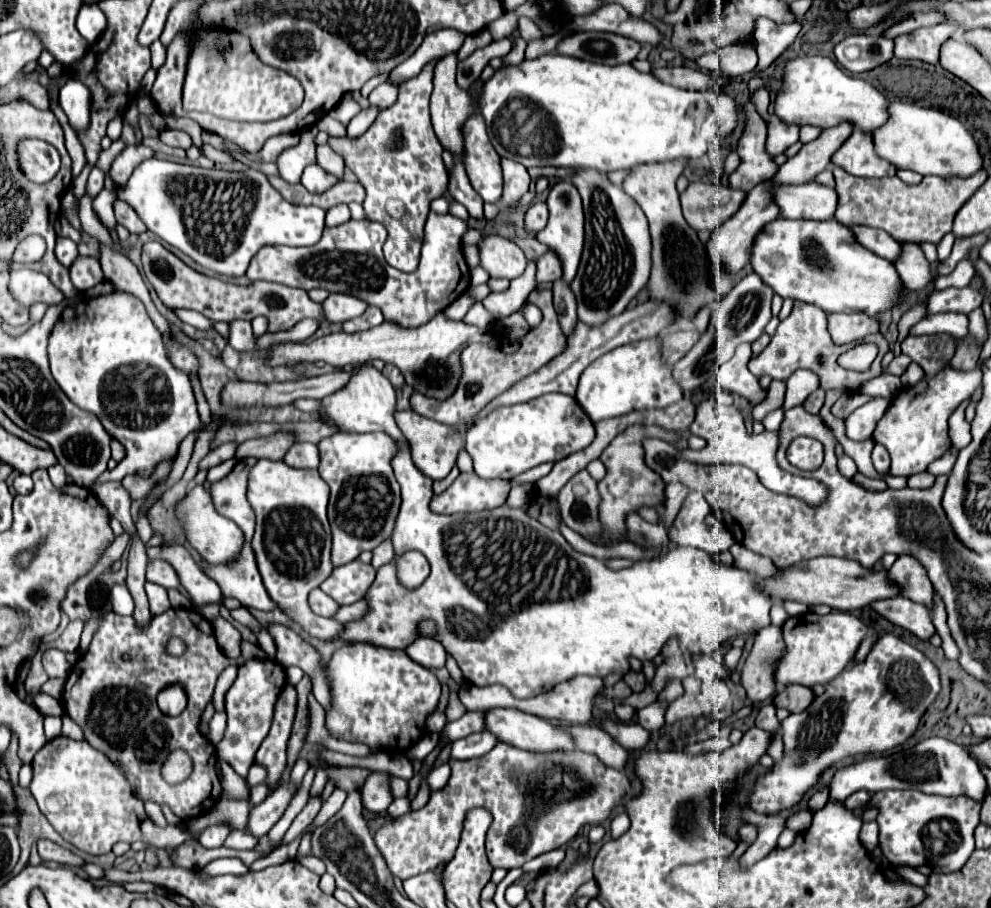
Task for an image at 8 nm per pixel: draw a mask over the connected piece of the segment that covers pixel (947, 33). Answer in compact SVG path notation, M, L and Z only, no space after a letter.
M936 24L900 34L894 38L894 54L904 60L922 60L928 64L938 64L938 52L944 40L954 34L952 24Z

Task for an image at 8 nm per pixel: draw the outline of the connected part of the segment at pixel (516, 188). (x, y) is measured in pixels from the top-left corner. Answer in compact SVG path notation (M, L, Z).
M500 158L500 164L502 164L502 174L504 174L504 194L502 194L500 204L514 206L516 200L528 192L530 176L522 164L510 158Z

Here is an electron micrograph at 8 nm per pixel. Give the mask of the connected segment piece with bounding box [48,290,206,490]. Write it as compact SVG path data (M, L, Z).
M116 290L114 294L104 294L104 298L84 298L76 306L68 306L66 310L62 310L48 336L48 360L52 376L64 390L64 394L82 410L90 410L92 414L96 414L106 432L122 442L126 448L126 458L118 462L114 470L100 474L100 478L96 478L96 482L88 486L90 490L96 484L122 480L124 476L134 472L150 476L150 470L154 470L160 460L172 458L176 454L180 442L190 432L206 428L196 410L188 376L170 362L162 334L152 324L144 304L128 292Z

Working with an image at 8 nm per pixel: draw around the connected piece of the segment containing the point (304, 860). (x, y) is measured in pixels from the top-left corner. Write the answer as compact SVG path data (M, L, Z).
M297 855L295 860L298 860L300 864L306 866L319 876L322 876L326 872L326 865L324 864L324 861L320 860L320 858L316 858L314 855L310 855L308 857Z

